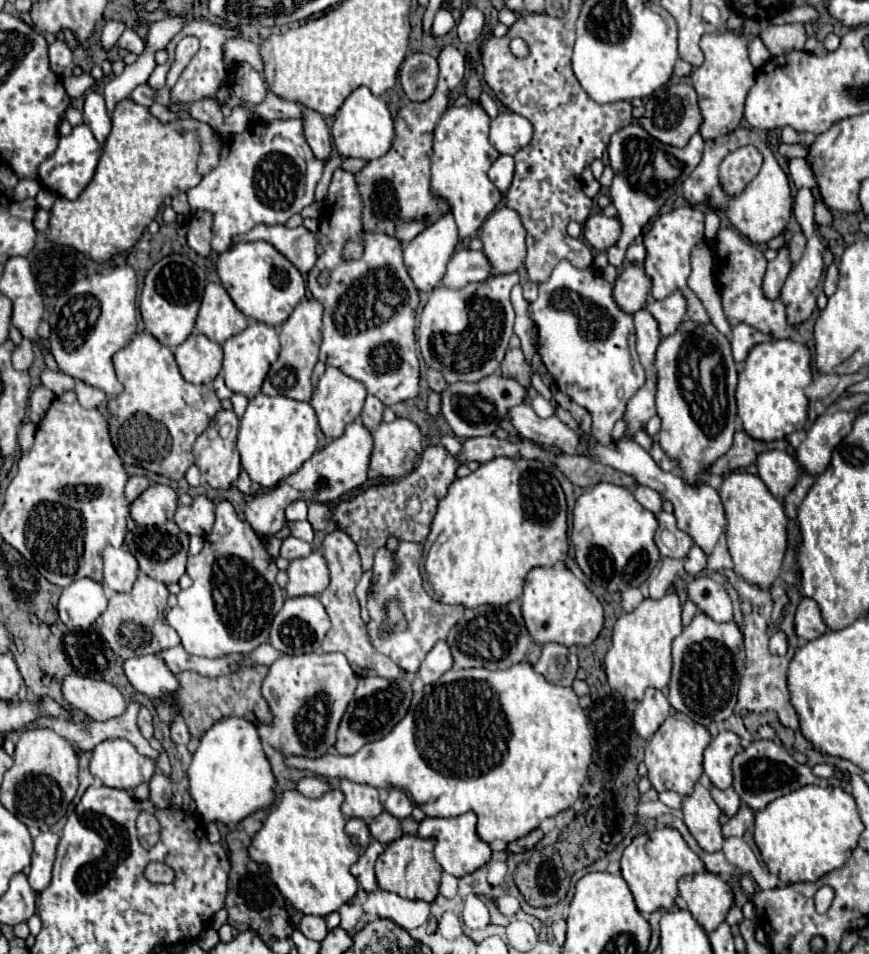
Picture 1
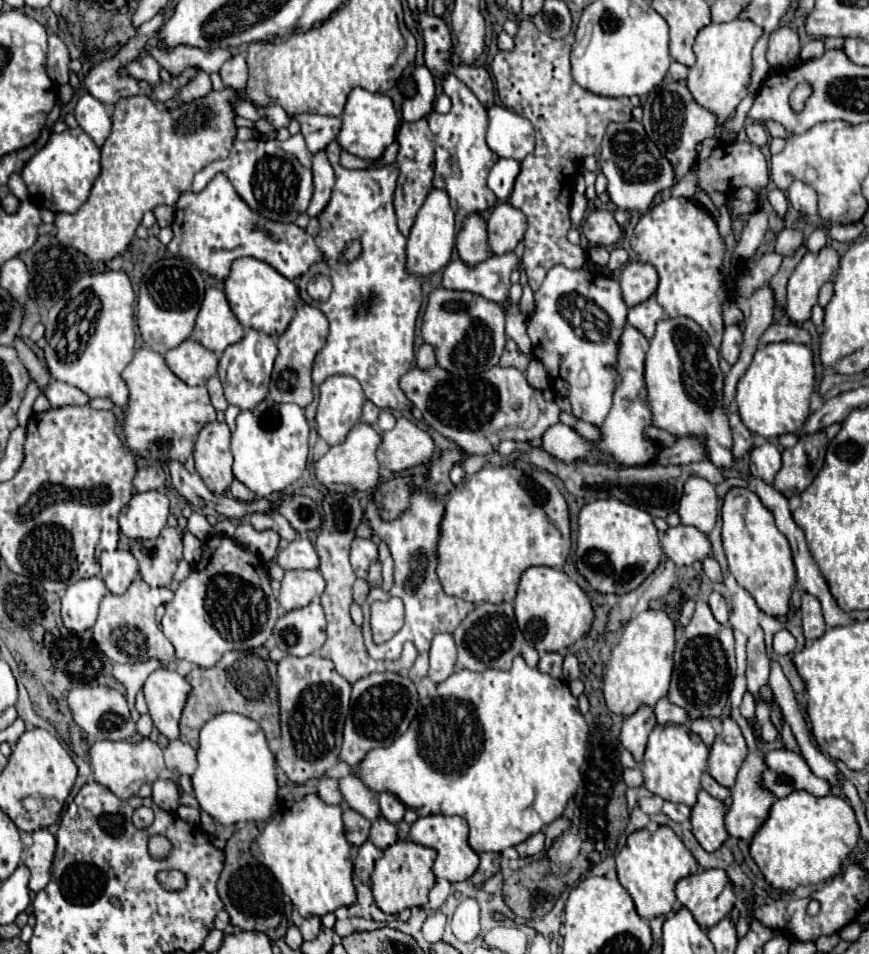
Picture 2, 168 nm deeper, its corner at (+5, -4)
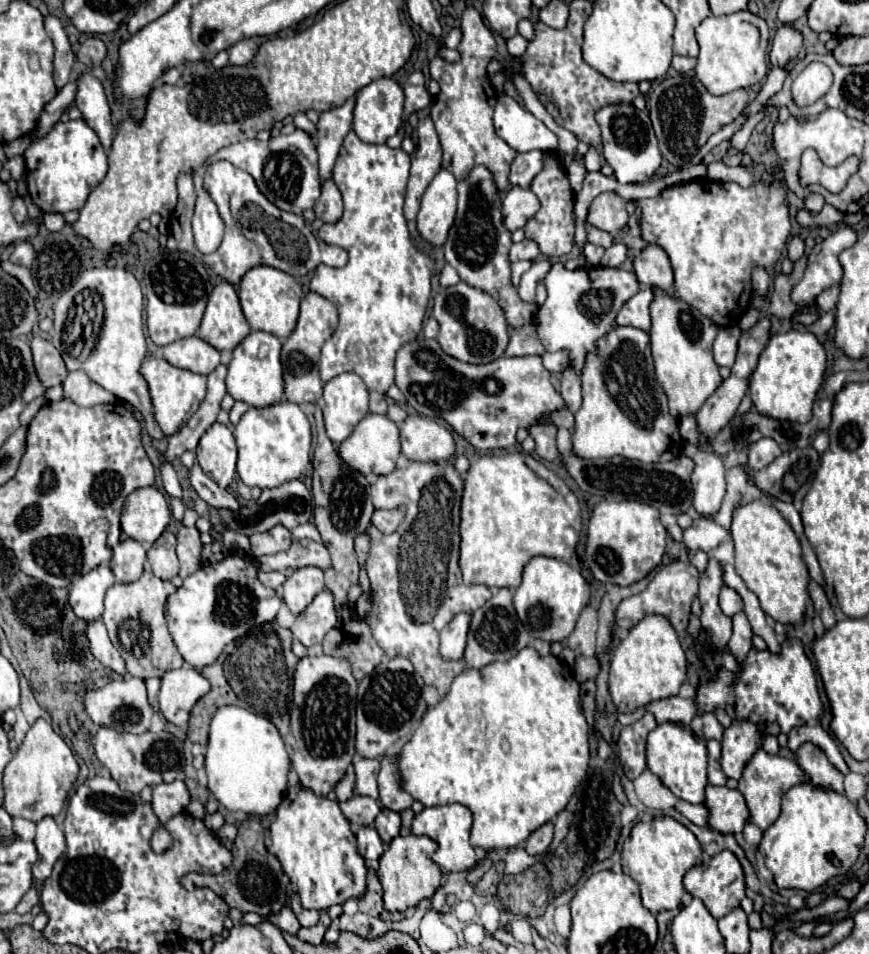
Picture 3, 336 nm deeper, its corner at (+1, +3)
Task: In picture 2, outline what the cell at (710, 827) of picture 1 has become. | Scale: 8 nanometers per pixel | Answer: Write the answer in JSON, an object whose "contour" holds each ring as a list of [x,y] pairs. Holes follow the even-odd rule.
{"contour":[[[699,791],[697,803],[691,811],[691,825],[693,835],[709,853],[717,851],[729,837],[729,833],[725,833],[725,809],[723,801],[711,797],[707,791]]]}

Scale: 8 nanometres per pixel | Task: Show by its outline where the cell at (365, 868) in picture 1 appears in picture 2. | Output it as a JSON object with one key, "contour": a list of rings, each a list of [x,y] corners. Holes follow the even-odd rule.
{"contour":[[[365,841],[365,843],[359,847],[353,873],[355,873],[363,883],[369,883],[369,875],[371,875],[371,871],[373,871],[375,859],[379,859],[381,855],[383,855],[383,851],[381,851],[379,847],[375,847],[371,841]]]}

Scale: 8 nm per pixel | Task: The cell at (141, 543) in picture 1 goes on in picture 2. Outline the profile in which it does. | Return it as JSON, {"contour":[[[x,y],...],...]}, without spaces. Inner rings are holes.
{"contour":[[[165,527],[157,539],[131,541],[131,553],[139,561],[139,573],[151,587],[169,587],[183,557],[181,539],[181,531]]]}

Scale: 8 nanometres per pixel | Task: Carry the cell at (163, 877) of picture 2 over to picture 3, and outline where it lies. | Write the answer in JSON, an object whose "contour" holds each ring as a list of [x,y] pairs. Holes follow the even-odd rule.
{"contour":[[[249,818],[249,820],[239,824],[239,832],[237,832],[237,838],[235,838],[235,844],[233,844],[231,852],[233,852],[233,862],[225,872],[221,872],[217,876],[203,876],[203,874],[189,872],[189,874],[181,876],[181,886],[187,888],[187,890],[207,886],[217,896],[221,896],[231,908],[237,908],[241,912],[255,912],[263,920],[267,920],[271,914],[281,912],[281,908],[287,902],[285,892],[287,892],[289,878],[283,872],[279,860],[273,854],[267,852],[265,830],[257,820]]]}

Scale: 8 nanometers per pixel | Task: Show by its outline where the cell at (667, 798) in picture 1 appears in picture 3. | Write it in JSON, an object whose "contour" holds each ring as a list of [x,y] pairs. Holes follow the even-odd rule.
{"contour":[[[677,800],[675,808],[685,816],[689,818],[693,824],[697,826],[707,826],[707,808],[703,804],[689,804],[685,800]]]}

